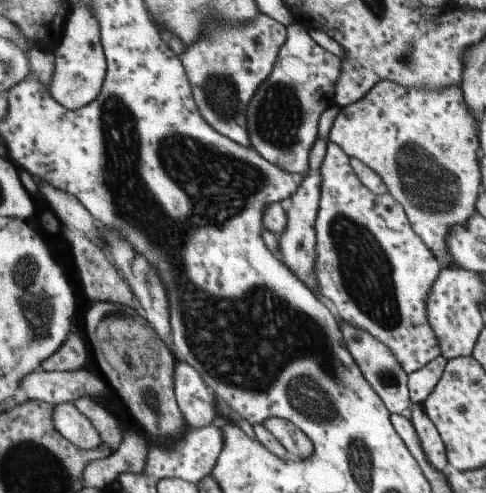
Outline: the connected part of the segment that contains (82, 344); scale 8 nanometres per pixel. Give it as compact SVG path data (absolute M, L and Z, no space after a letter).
M74 330L65 345L44 361L41 369L48 372L72 372L79 370L87 361L89 339Z

